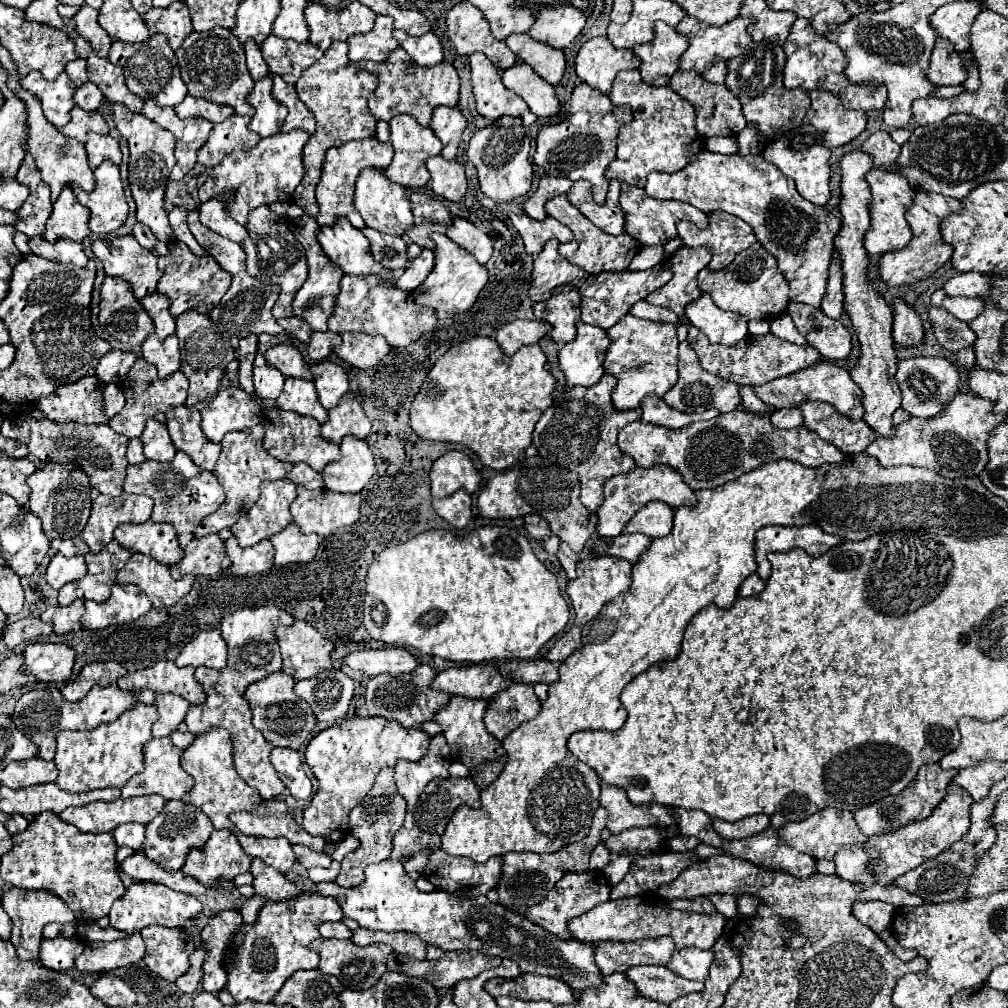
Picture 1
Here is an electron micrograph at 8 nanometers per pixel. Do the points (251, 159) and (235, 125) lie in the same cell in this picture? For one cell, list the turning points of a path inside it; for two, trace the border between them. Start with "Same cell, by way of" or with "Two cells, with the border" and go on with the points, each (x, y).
Two cells, with the border (207, 170), (220, 164), (234, 150), (251, 150), (260, 142), (261, 138)

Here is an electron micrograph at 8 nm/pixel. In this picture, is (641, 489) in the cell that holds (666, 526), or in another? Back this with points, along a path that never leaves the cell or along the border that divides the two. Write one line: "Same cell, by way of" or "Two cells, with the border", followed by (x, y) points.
Two cells, with the border (623, 533), (626, 524), (632, 519), (632, 516), (636, 514), (636, 512), (640, 510), (640, 508), (646, 506), (648, 502), (662, 501), (674, 509)

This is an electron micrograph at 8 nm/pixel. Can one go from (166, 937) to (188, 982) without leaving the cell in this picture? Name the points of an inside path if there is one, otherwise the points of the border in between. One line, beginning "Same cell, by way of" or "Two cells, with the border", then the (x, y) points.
Two cells, with the border (175, 982), (180, 976), (182, 976), (182, 974), (185, 974), (190, 969), (190, 958), (191, 955), (194, 953), (195, 949)

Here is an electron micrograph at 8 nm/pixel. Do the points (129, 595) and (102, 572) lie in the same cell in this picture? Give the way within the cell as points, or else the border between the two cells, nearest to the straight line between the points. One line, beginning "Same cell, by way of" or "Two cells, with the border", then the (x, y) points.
Two cells, with the border (85, 601), (91, 600), (97, 603), (105, 602), (110, 597), (112, 586), (114, 586), (114, 584), (116, 583)

